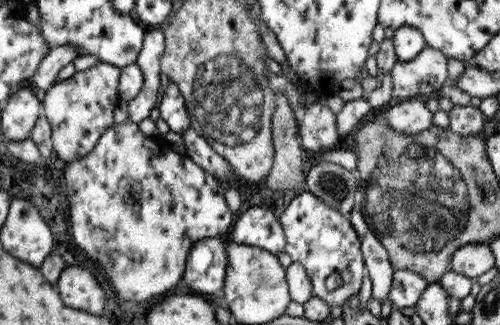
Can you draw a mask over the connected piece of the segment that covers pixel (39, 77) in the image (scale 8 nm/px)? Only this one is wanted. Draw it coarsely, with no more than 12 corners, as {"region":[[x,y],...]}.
{"region":[[70,45],[49,50],[30,77],[36,93],[58,82],[78,55]]}

